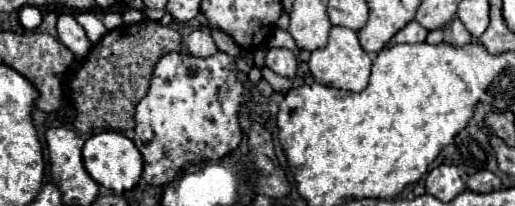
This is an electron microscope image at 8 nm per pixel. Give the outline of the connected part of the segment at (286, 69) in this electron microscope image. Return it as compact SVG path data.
M270 48L268 54L266 54L266 66L270 70L274 70L276 74L280 74L280 76L294 78L298 62L296 62L296 56L290 50L286 50L286 48Z

